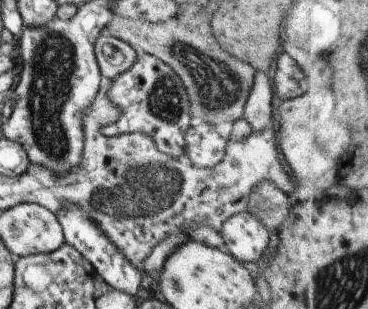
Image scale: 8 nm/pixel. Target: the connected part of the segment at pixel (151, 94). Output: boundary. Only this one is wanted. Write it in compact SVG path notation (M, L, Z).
M146 53L129 70L113 80L109 89L111 102L121 108L117 122L102 126L101 134L112 137L125 133L145 133L154 138L160 151L176 159L184 160L186 154L186 134L191 127L188 92L179 75L166 62Z

